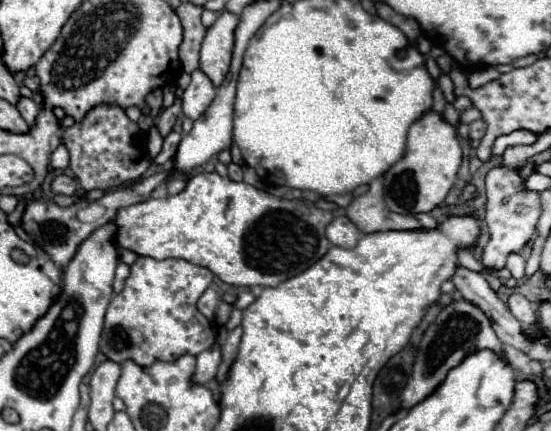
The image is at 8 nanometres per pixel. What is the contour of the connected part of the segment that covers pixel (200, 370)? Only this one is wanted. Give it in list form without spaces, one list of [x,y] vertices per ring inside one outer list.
[[[212,347],[204,353],[200,353],[196,357],[196,371],[192,375],[192,383],[194,385],[206,385],[208,381],[212,381],[216,377],[218,363],[220,363],[220,349],[218,347]]]

